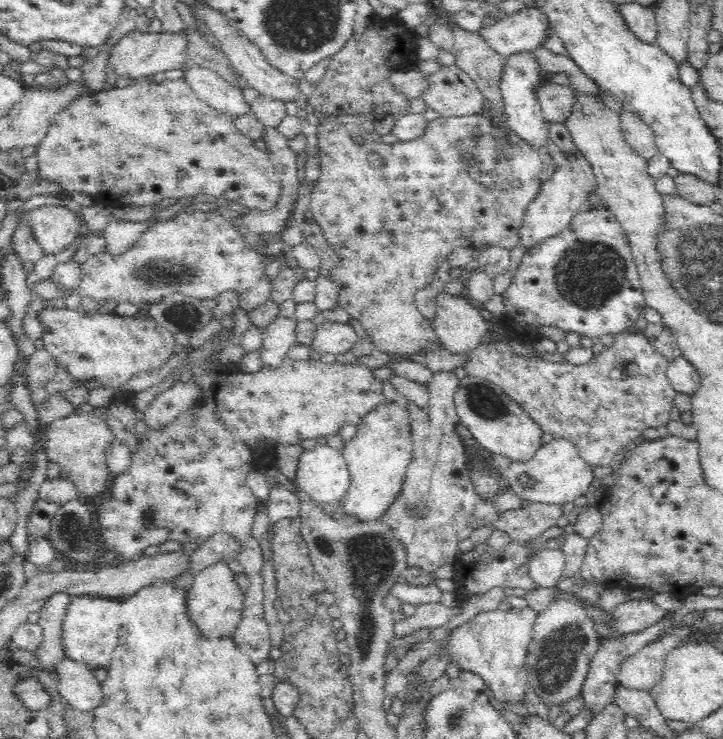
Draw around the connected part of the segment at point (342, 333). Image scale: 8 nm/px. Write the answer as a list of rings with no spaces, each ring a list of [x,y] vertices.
[[[327,321],[320,324],[316,330],[316,338],[312,351],[320,354],[341,355],[349,352],[359,338],[351,324],[338,324]]]

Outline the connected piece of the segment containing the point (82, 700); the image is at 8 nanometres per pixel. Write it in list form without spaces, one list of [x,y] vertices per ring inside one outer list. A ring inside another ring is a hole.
[[[68,657],[57,666],[57,687],[72,709],[90,712],[103,701],[101,682],[94,671],[87,664]]]

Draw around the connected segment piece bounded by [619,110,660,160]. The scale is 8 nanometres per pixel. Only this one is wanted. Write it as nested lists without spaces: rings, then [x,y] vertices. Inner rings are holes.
[[[622,110],[619,117],[623,137],[636,154],[646,160],[660,154],[652,129],[638,115]]]

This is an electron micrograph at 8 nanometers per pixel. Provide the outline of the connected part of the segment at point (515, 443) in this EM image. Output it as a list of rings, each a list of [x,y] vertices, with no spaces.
[[[484,378],[460,379],[454,394],[455,407],[463,425],[480,447],[494,454],[502,454],[511,462],[528,462],[542,446],[542,428],[512,400],[498,385]]]

